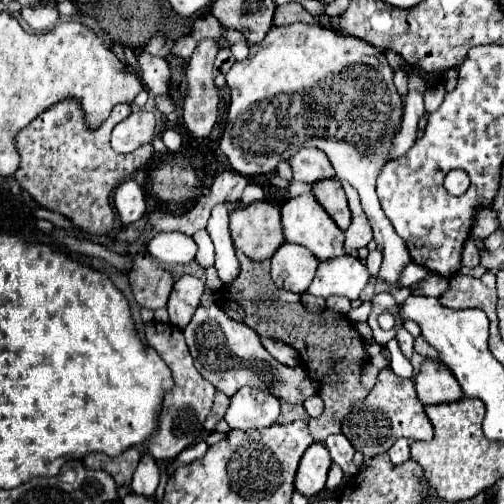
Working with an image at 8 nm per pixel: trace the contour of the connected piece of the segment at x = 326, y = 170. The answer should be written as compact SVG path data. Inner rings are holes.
M318 148L300 150L294 158L290 158L290 166L294 170L294 180L318 182L326 178L336 178L328 156Z

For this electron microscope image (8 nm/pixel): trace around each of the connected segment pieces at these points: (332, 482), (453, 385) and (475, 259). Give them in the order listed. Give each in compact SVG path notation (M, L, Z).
M332 464L330 470L328 470L328 482L326 482L326 488L328 488L328 490L336 490L336 488L340 486L342 478L344 478L342 468L340 468L338 464Z
M424 360L418 372L418 400L428 404L440 404L440 402L454 402L460 400L464 392L460 390L458 380L454 374L446 368L442 362Z
M470 238L464 246L464 252L462 252L462 264L468 266L468 268L474 268L480 264L480 250L476 246L476 242Z

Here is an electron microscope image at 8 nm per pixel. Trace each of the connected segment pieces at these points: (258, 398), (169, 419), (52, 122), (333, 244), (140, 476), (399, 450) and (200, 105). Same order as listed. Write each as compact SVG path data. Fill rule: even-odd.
M240 388L232 398L224 414L230 428L252 430L266 428L276 422L280 414L280 402L266 388Z
M150 320L144 324L144 338L146 338L146 344L150 348L154 348L158 352L158 356L168 364L168 368L172 370L172 378L174 378L174 386L164 394L162 412L158 416L158 432L152 434L152 438L148 442L148 452L156 460L172 460L184 448L188 448L196 438L202 436L204 420L212 408L216 388L208 380L204 380L200 376L200 372L194 368L190 350L184 342L180 328L176 328L174 324Z
M60 102L44 114L40 114L26 130L16 138L18 152L22 156L16 180L28 194L44 208L54 210L70 218L78 228L90 234L108 234L118 222L112 210L112 192L122 182L144 168L154 154L150 144L140 146L130 154L116 154L110 146L110 132L116 124L128 118L132 112L130 104L114 106L108 120L94 132L84 124L82 110L74 102Z
M306 192L298 198L290 198L284 206L282 206L282 226L284 226L284 238L288 242L306 246L308 250L312 250L312 254L318 260L330 260L336 256L344 256L342 252L342 244L344 244L344 232L334 224L334 220L326 214L326 210L320 206L318 200L314 200L316 196L312 192Z
M144 454L138 462L138 468L136 468L134 478L132 478L132 490L136 494L150 498L150 496L154 496L158 480L160 480L160 470L158 470L154 458L150 454Z
M400 438L394 442L394 446L388 450L392 464L402 464L410 458L410 442L406 438Z
M202 40L202 42L198 42L194 54L190 56L188 70L186 70L188 92L186 92L186 98L184 98L182 118L184 118L186 128L194 136L200 136L200 138L210 136L210 132L212 132L212 128L216 124L216 118L218 118L218 88L214 86L214 80L212 80L212 64L214 64L216 52L218 52L216 40Z

